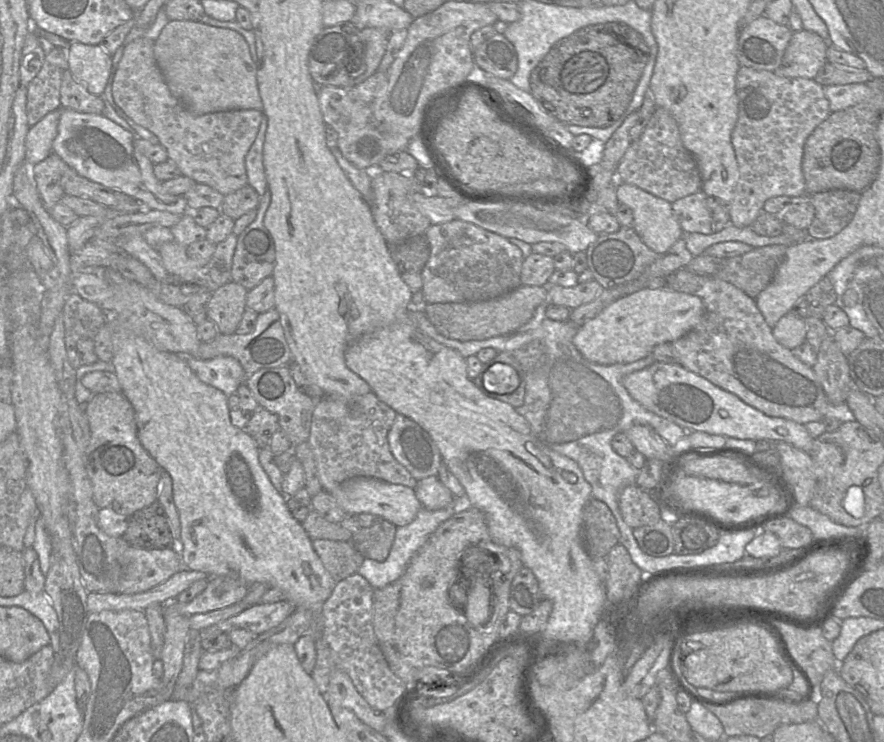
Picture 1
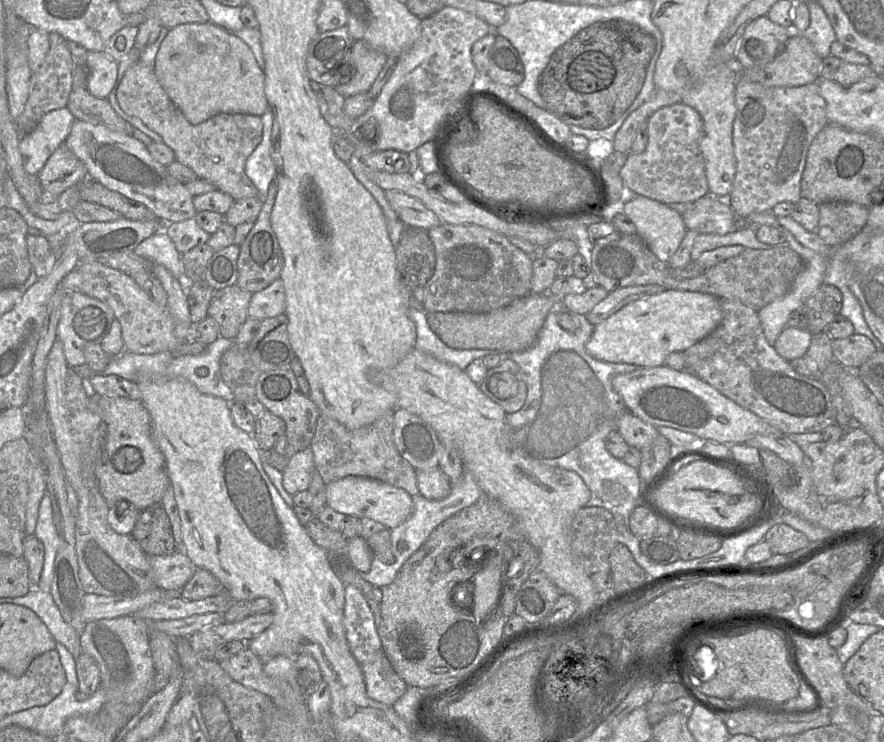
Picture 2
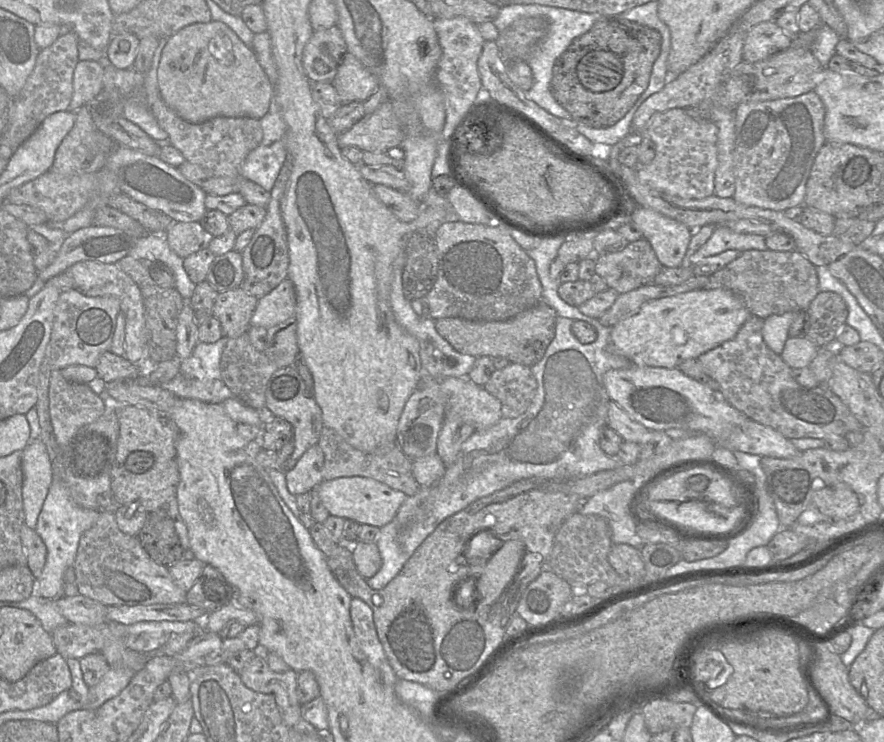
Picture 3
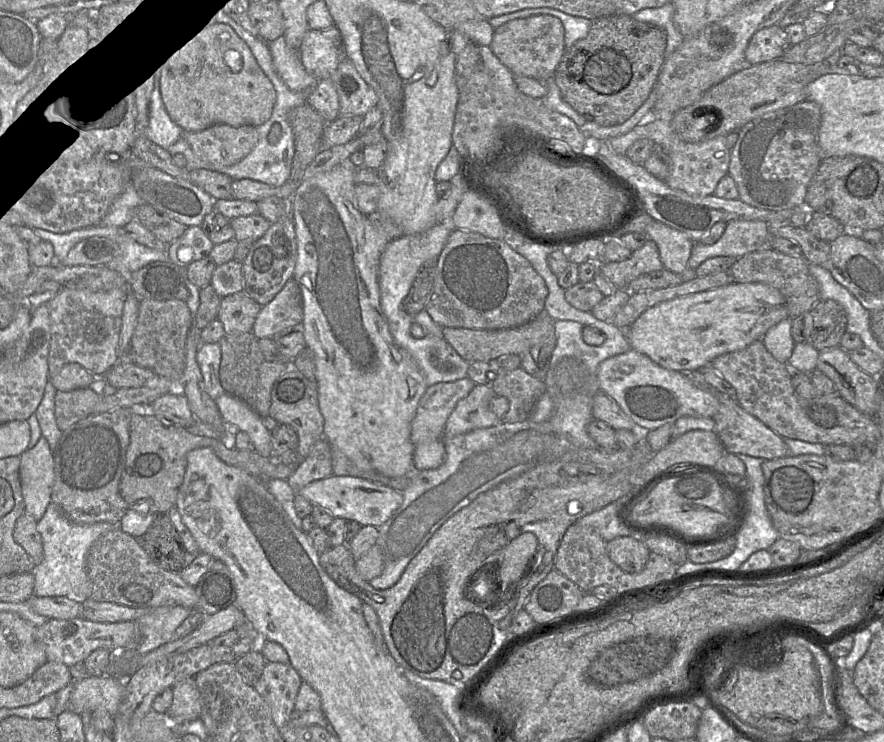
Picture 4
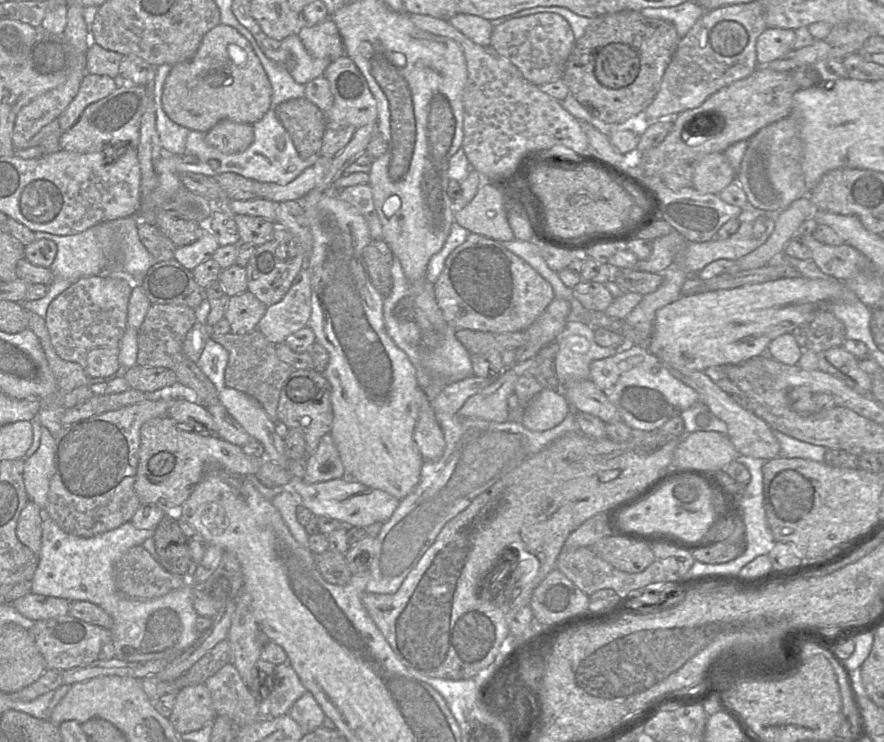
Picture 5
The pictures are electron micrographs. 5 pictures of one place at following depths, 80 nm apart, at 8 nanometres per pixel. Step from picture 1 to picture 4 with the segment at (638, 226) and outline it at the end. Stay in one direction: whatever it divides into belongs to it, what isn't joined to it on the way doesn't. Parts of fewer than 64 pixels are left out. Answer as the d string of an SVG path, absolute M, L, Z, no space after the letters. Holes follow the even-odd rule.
M655 219L647 225L645 235L656 243L664 268L683 275L687 269L694 242L686 234Z

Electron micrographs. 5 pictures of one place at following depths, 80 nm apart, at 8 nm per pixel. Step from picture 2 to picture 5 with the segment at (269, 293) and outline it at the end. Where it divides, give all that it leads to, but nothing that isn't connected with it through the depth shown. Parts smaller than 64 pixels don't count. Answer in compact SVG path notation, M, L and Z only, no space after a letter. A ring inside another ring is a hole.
M302 268L282 300L267 307L257 330L274 344L284 343L289 335L307 326L310 316L310 275Z

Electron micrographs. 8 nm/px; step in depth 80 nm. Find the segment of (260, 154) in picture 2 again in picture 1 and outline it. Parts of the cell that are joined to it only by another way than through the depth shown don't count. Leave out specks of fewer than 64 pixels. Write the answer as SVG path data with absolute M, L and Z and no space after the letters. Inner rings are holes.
M263 114L256 139L245 157L245 169L250 185L259 196L267 190L267 180L263 165L263 148L268 125L267 116Z

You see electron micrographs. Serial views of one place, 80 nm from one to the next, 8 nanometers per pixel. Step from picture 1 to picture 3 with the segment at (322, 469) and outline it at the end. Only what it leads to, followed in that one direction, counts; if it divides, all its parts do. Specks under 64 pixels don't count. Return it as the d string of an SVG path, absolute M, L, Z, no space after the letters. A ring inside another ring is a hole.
M323 427L317 444L324 453L323 480L366 477L384 483L407 496L415 495L420 488L412 474L412 461L401 451L397 443L386 443L380 445L373 453L365 453L347 443L335 430Z

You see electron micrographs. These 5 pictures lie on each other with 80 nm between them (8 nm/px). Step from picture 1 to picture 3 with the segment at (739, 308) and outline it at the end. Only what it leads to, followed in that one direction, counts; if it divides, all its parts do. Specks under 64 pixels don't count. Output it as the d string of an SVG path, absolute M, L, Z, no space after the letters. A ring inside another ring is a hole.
M751 315L733 339L697 358L719 384L725 400L748 418L773 428L788 439L825 439L865 430L829 386L806 389L794 380L792 369L764 342L763 320Z

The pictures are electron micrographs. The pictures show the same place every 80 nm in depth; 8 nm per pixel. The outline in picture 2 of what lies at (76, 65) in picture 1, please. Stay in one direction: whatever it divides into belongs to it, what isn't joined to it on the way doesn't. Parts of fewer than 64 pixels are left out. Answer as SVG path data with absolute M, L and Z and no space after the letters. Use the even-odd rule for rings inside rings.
M88 51L84 64L88 71L86 90L98 98L107 98L118 77L118 63L104 51Z

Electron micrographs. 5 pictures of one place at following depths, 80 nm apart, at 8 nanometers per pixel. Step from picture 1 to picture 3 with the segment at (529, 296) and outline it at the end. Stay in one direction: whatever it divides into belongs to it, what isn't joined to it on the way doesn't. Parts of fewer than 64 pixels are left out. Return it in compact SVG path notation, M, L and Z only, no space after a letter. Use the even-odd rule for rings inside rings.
M542 301L506 321L472 321L462 318L435 320L438 334L457 352L480 357L505 357L510 362L531 367L539 362L555 336L556 311Z

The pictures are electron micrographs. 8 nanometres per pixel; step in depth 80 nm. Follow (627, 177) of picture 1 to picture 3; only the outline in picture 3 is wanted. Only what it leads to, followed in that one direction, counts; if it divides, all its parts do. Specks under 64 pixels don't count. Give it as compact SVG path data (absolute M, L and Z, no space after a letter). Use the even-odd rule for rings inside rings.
M675 108L656 113L639 133L629 133L612 146L611 159L617 159L625 146L639 144L641 137L649 137L655 146L655 157L649 164L636 167L639 179L648 186L682 199L703 199L714 195L714 177L718 166L717 126L699 117L694 109Z

